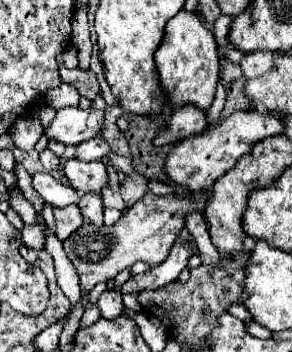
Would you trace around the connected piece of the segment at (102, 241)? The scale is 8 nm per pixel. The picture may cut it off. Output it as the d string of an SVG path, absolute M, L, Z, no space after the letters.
M151 191L145 193L143 199L139 199L135 205L129 207L125 215L113 225L101 225L95 227L91 223L83 223L77 231L73 231L65 241L63 249L73 261L73 267L81 279L83 291L91 291L97 283L107 281L121 273L125 267L131 267L135 261L145 261L149 265L163 263L171 251L171 247L177 243L177 237L181 229L185 227L185 217L199 209L199 203L207 199L207 191L191 193L191 195L153 195Z

